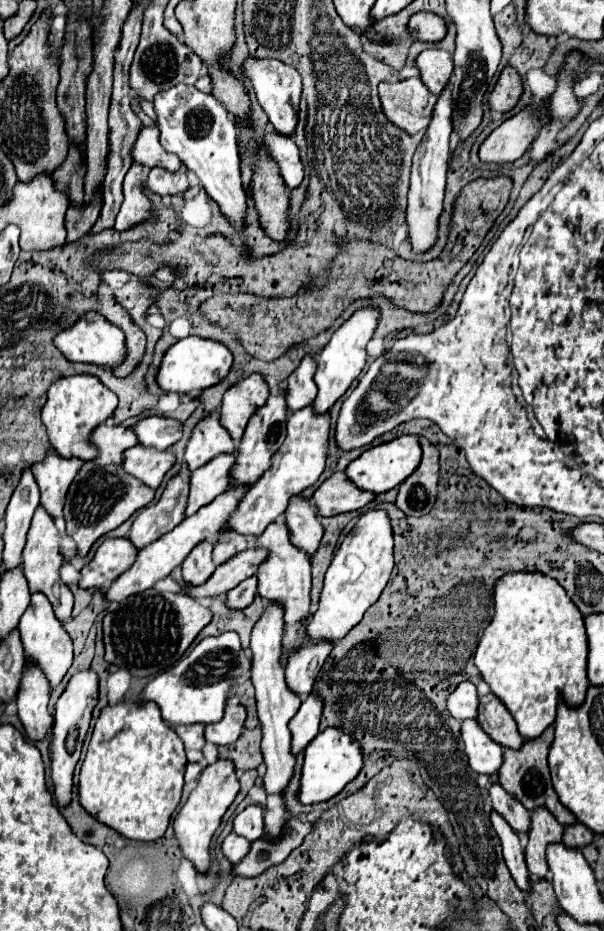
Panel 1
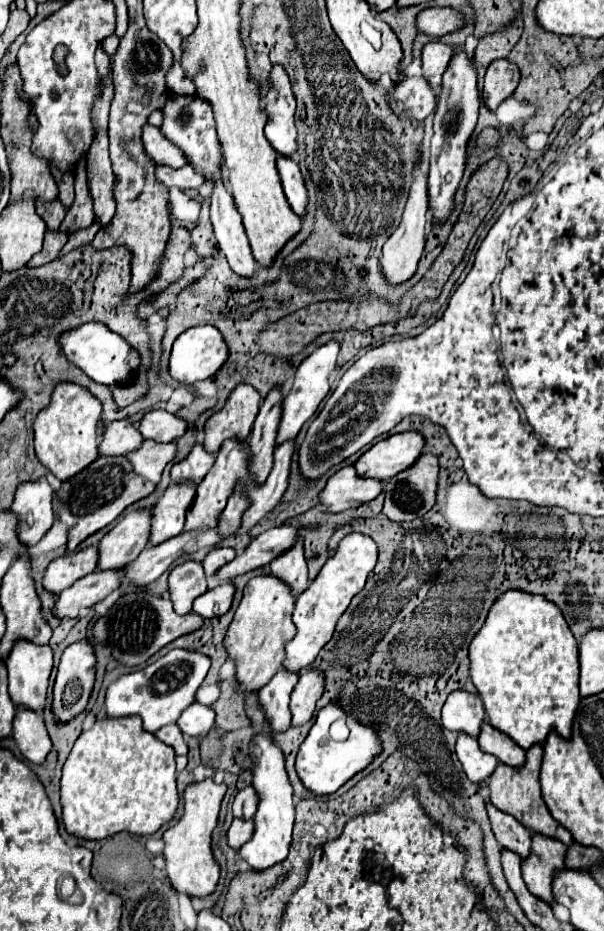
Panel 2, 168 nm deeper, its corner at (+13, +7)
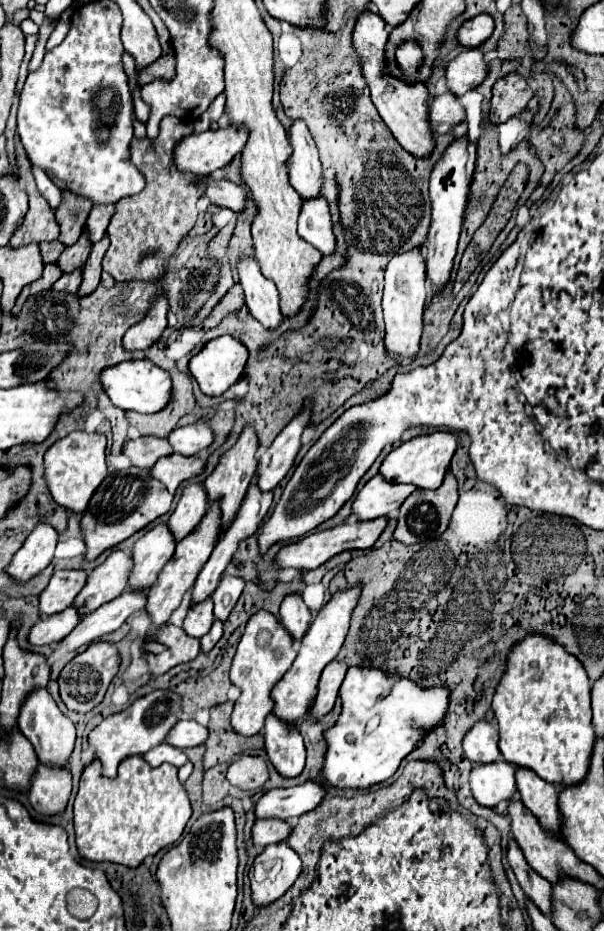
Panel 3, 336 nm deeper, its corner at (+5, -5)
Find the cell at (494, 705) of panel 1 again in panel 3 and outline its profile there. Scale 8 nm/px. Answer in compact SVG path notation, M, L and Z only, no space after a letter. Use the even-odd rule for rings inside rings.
M516 769L516 785L520 799L540 819L544 829L560 835L560 811L556 805L558 789L552 783L544 783L536 773L528 769Z

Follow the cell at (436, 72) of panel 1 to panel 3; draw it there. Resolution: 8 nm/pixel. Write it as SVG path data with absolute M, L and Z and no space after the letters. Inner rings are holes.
M466 49L446 67L446 85L454 95L464 95L466 91L478 87L488 73L488 63L478 49Z

